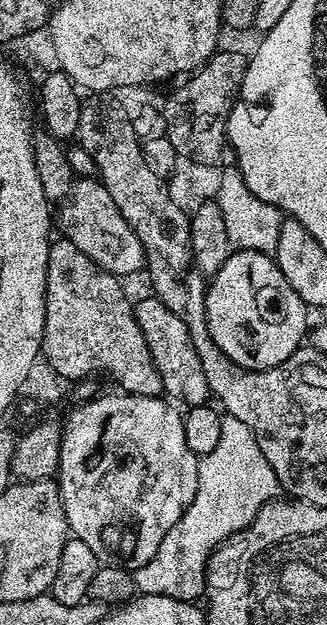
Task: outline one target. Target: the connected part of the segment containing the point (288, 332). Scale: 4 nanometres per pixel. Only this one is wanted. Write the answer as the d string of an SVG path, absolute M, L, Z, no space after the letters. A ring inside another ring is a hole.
M255 250L230 251L227 262L208 281L205 289L206 320L210 338L239 366L262 372L279 366L302 347L311 328L310 309L295 294L272 255ZM253 292L261 308L253 308Z

